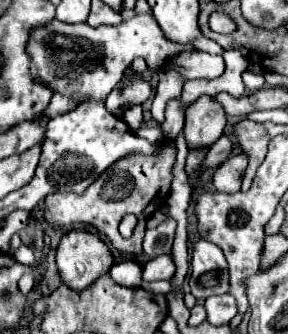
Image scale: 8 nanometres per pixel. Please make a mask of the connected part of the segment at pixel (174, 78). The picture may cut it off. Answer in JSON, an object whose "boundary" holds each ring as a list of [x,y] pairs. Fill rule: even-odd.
{"boundary":[[[161,69],[159,71],[159,85],[157,85],[153,107],[151,107],[151,115],[159,125],[163,125],[163,121],[165,121],[167,101],[181,97],[183,83],[185,83],[185,77],[179,75],[177,71],[173,71],[173,69]]]}

